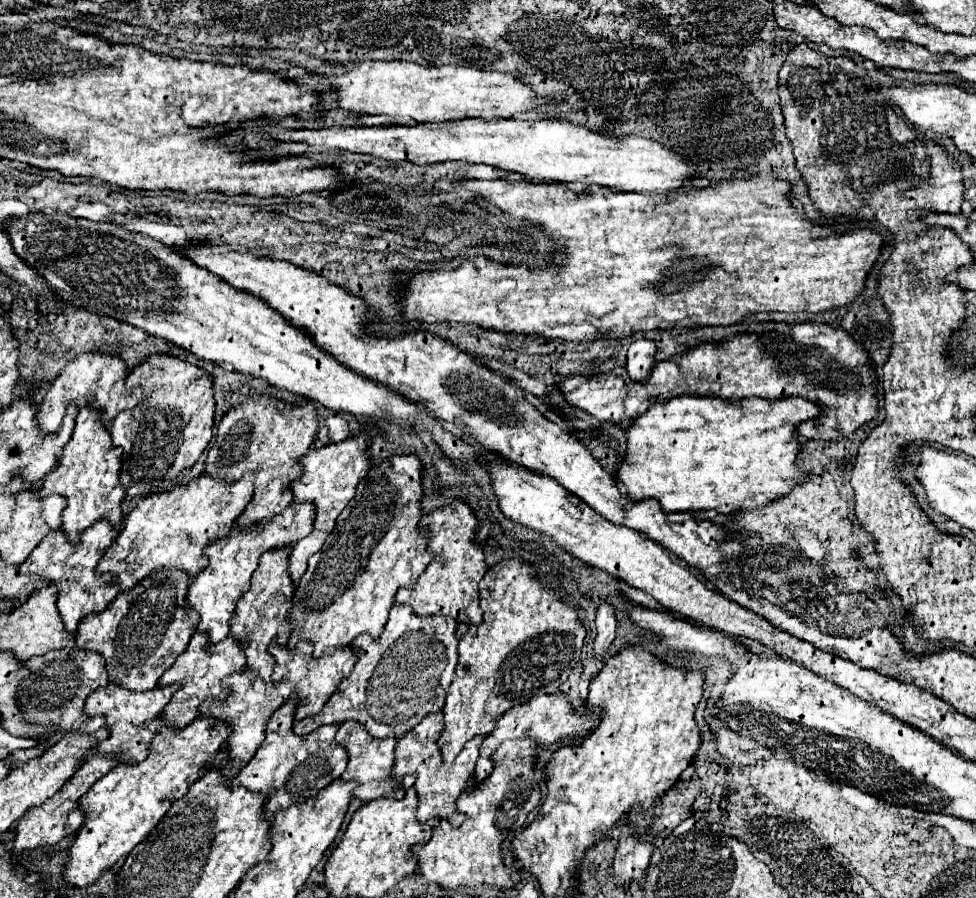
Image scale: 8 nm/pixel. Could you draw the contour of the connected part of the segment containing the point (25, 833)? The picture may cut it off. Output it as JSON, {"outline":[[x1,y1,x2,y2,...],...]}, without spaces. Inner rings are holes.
{"outline":[[94,758,92,762,84,762,80,766,80,770,76,770,76,774,52,798,48,798,42,806,32,806,20,820,16,820,14,850,18,854,22,854,24,850,46,850,46,848,58,844,62,838,74,834,82,822,80,814,76,814,78,798,88,792,88,786,92,786,92,782,96,782,96,778,102,778,114,766,116,766,116,762,112,762,112,758]]}

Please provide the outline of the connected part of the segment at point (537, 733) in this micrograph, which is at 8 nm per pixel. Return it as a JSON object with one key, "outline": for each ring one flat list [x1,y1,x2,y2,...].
{"outline":[[556,692,556,694,550,694,550,696,536,696,532,698,530,702,522,704,522,706,514,706,512,710,508,710,498,722,496,722,496,728,492,734,488,734,480,746,480,758,476,762,476,774,474,774,474,780,476,782,484,782,488,778,488,774,492,774,492,768,494,768,494,760,492,754,498,750,498,746,504,742,504,740,514,740,514,738,530,738,534,742,538,742,540,748,548,748,552,746,554,742,566,738,566,736,572,736,572,734,580,734,580,732,586,732,586,726,588,726,588,718,586,716,576,716,576,712,572,710,570,706,570,700,562,694,562,692]]}

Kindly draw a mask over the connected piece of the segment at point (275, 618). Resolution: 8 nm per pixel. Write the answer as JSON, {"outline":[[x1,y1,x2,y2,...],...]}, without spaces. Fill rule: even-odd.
{"outline":[[274,550,272,554,264,554,264,558,260,558,260,564,252,574,252,584,238,600,236,612,230,620,230,636,240,642,248,660,246,668,250,672,256,672,264,682,270,680,274,670,274,658,268,652,268,646,272,644,274,636,280,634,282,624,286,620,286,612,292,606,294,586,292,580,288,578,286,560,288,560,288,550]]}

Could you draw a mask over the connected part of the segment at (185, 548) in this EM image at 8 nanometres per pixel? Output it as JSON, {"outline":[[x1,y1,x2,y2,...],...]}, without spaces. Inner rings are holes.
{"outline":[[200,476,188,484,150,494,126,516,124,528,98,562,96,574,110,572,114,584,118,584,122,592,132,590,150,574,166,568,178,568,194,578,204,570,204,566,208,566,204,548,230,532,234,520,248,506,252,490,252,476,244,476,236,484,224,484]]}

